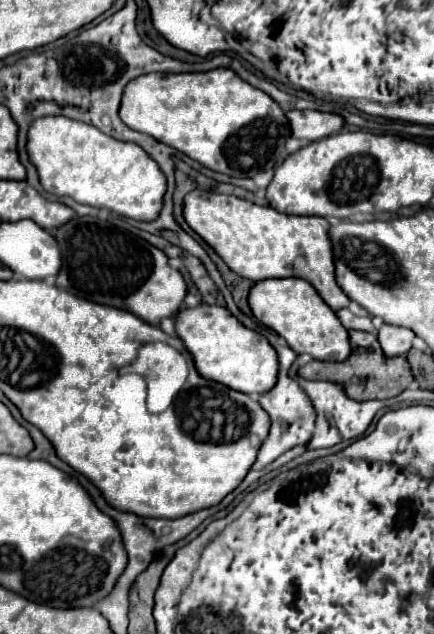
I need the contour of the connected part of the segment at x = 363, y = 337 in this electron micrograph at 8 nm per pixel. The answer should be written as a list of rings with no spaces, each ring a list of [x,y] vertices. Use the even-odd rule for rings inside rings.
[[[351,330],[349,338],[351,338],[353,346],[363,346],[363,348],[369,348],[369,346],[373,346],[377,342],[375,334],[371,334],[371,332],[359,332],[359,330],[355,330],[355,332]]]

